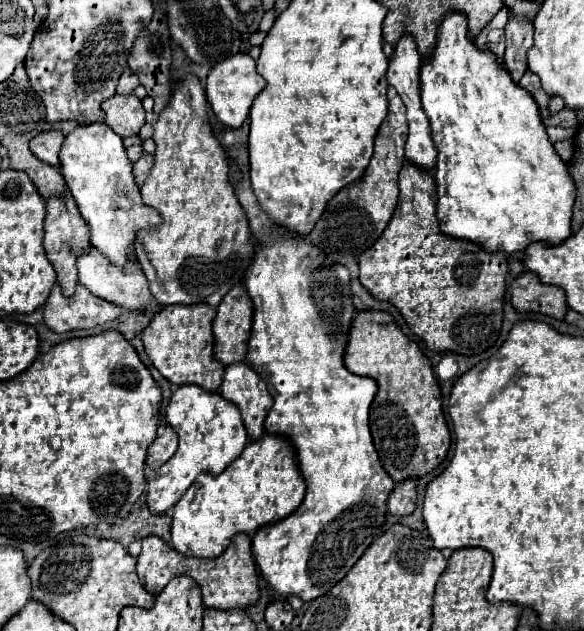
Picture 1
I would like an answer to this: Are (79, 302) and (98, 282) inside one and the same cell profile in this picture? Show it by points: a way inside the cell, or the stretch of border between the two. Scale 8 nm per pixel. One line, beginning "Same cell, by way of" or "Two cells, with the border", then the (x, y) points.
Two cells, with the border (78, 284), (88, 288), (95, 296), (113, 302), (113, 304), (118, 304), (122, 309)

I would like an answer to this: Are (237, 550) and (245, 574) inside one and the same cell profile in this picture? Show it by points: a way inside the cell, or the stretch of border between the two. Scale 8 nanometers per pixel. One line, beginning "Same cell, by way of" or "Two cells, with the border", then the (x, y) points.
Same cell, by way of (249, 562)

